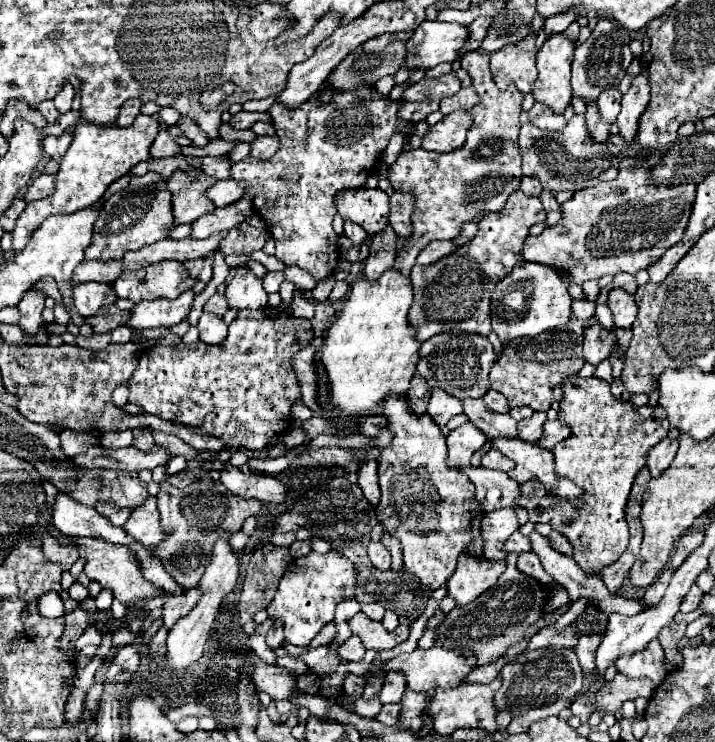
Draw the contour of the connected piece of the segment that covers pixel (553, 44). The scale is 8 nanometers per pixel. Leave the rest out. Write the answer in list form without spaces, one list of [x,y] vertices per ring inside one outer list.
[[[552,34],[536,54],[538,80],[532,94],[536,102],[548,104],[556,114],[564,114],[572,98],[570,64],[574,48],[574,42],[564,34]]]

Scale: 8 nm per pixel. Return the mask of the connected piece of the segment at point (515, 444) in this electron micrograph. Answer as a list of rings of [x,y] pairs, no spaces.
[[[496,438],[492,440],[494,448],[500,450],[504,456],[512,458],[516,462],[514,474],[508,474],[516,482],[528,482],[536,478],[538,482],[544,484],[548,494],[562,496],[564,500],[576,500],[582,498],[584,490],[578,488],[572,480],[558,480],[554,472],[554,454],[550,450],[542,450],[538,444],[528,444],[522,440],[506,440],[506,438]]]

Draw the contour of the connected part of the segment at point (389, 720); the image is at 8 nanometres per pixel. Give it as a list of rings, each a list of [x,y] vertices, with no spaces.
[[[384,704],[380,714],[376,716],[376,720],[382,724],[388,724],[388,726],[394,726],[394,724],[398,724],[400,710],[402,710],[402,704]]]

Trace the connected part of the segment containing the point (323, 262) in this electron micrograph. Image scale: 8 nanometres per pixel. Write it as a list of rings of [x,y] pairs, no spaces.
[[[324,84],[298,108],[288,108],[280,102],[272,104],[266,112],[270,114],[272,124],[276,126],[276,134],[280,136],[280,148],[276,156],[268,160],[244,158],[232,166],[232,176],[246,182],[246,192],[254,198],[254,208],[258,210],[266,226],[270,226],[270,234],[276,240],[276,258],[280,258],[284,264],[294,264],[308,270],[312,276],[316,276],[316,280],[332,274],[340,258],[338,234],[332,228],[332,218],[336,214],[334,196],[342,190],[362,188],[368,174],[376,170],[382,158],[380,154],[386,150],[392,134],[412,134],[414,130],[414,124],[398,118],[398,102],[390,100],[388,94],[376,94],[376,88],[372,84],[360,84],[352,92],[334,92],[332,100],[328,104],[322,104],[320,96],[326,92],[326,86],[328,84]]]

